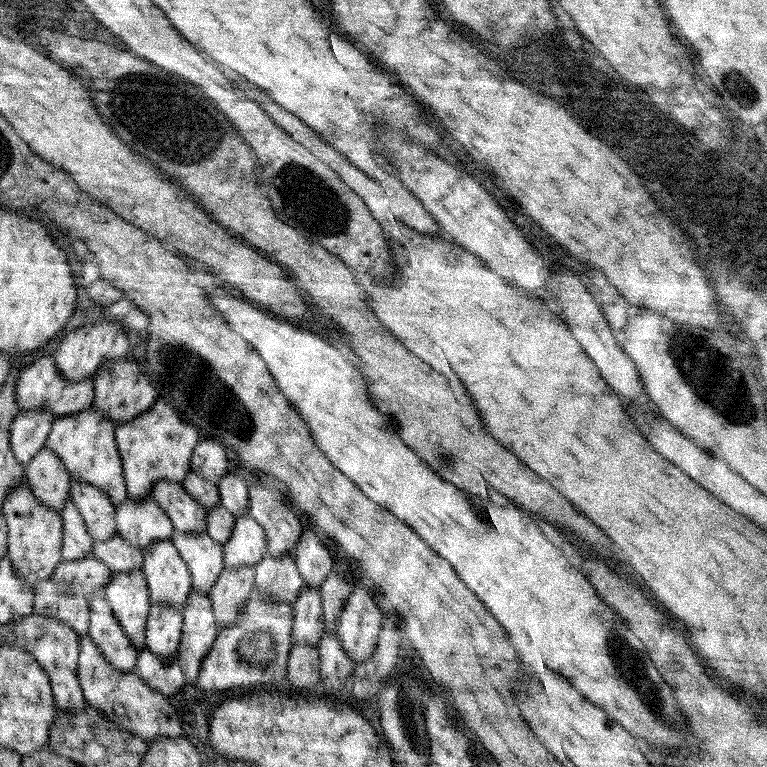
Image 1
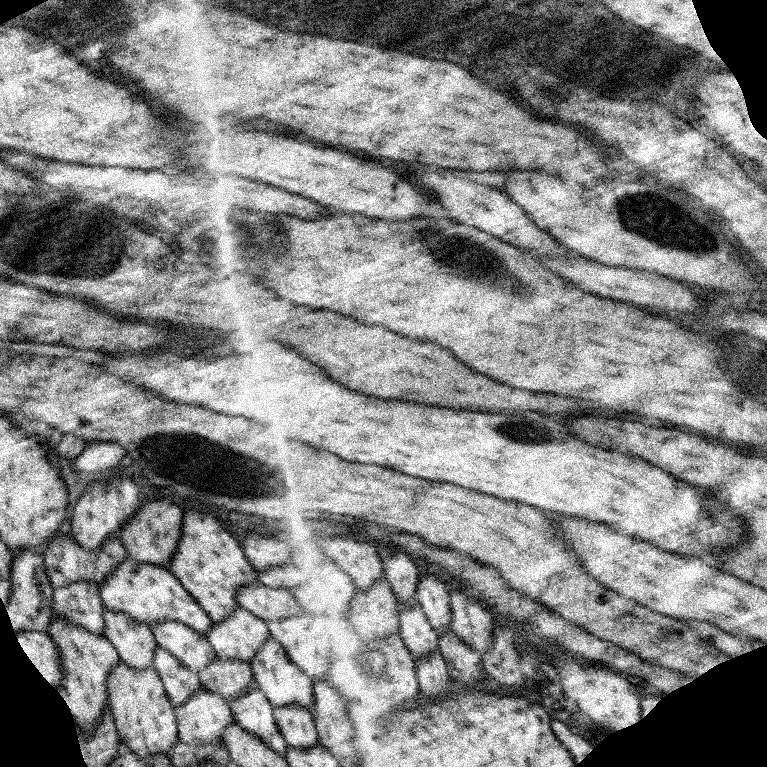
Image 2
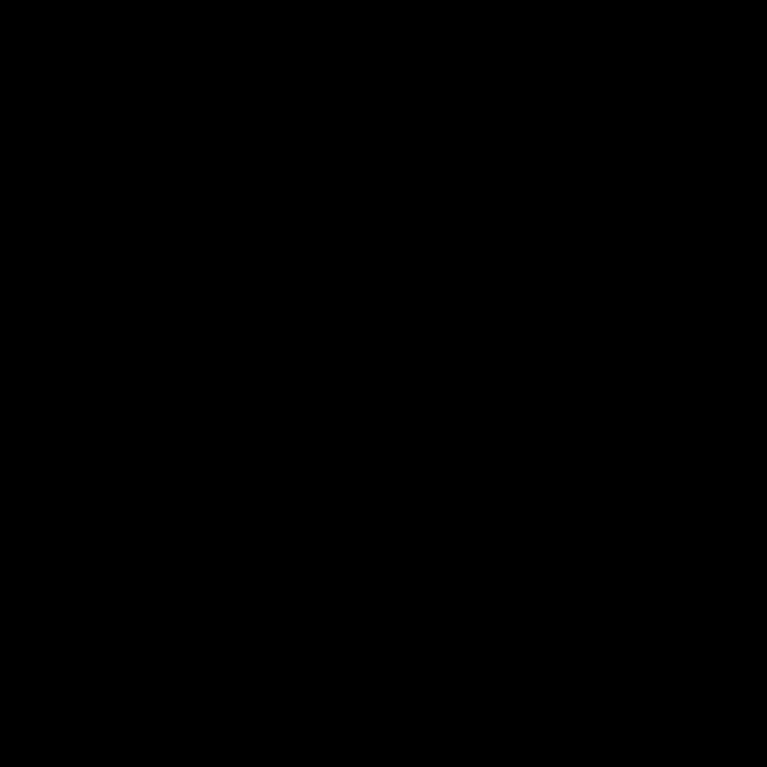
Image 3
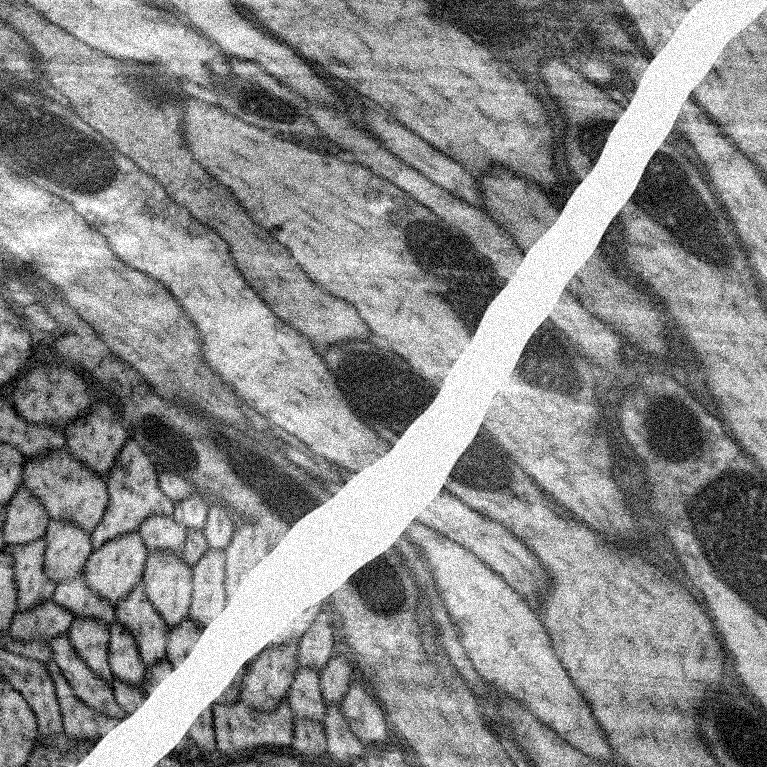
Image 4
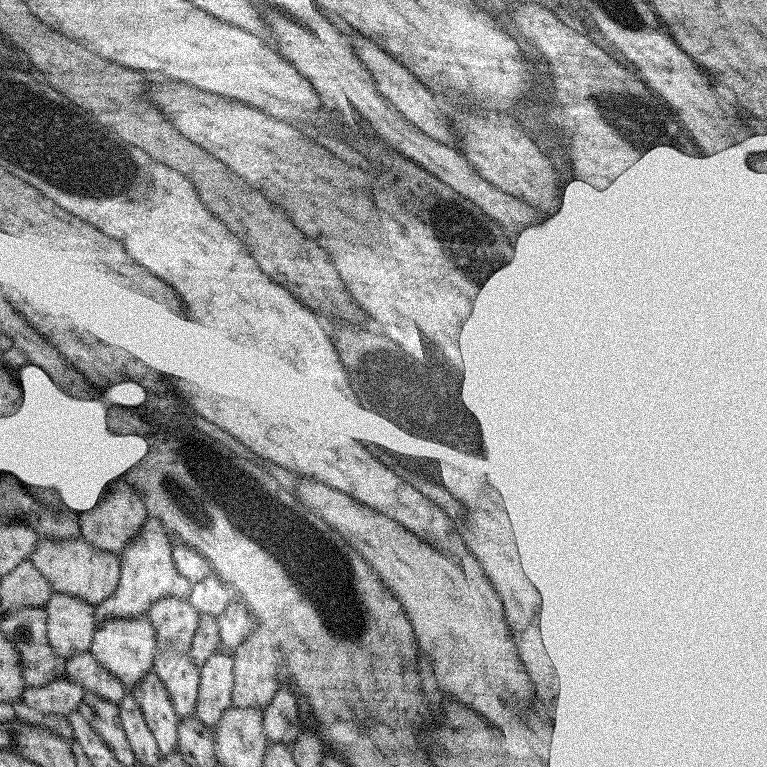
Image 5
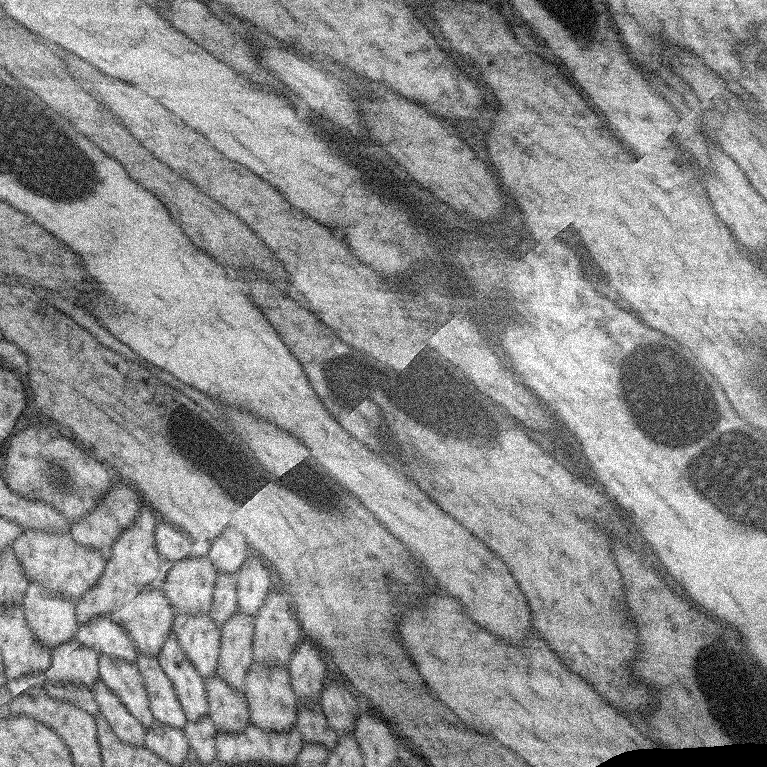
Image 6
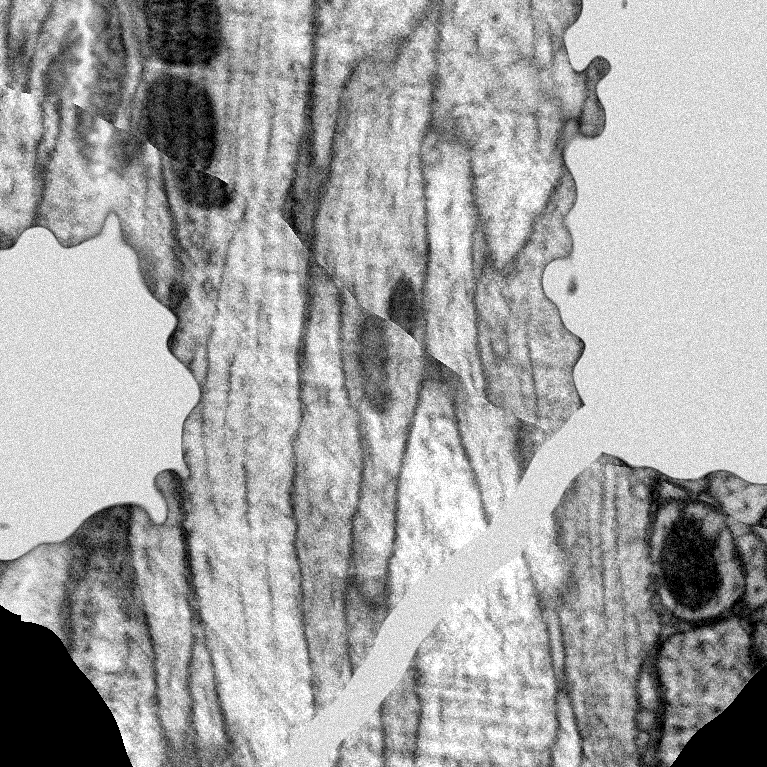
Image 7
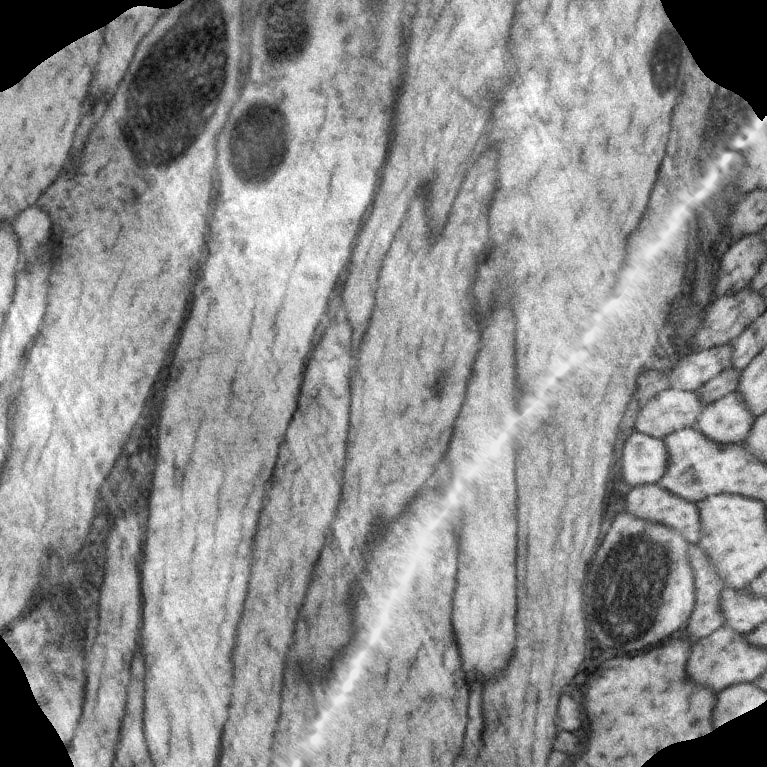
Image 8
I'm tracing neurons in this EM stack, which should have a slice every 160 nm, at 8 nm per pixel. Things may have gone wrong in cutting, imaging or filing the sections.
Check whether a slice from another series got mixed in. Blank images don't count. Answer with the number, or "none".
none

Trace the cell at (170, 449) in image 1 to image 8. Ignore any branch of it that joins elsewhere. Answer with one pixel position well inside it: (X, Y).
(722, 467)

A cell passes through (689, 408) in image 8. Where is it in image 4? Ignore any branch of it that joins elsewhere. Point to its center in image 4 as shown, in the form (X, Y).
(193, 512)

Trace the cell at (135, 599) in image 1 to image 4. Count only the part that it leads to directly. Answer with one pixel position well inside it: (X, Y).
(90, 637)

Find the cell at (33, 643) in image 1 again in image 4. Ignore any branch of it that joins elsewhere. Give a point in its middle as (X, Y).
(31, 678)

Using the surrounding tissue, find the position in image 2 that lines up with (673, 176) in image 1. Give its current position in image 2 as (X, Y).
(556, 68)

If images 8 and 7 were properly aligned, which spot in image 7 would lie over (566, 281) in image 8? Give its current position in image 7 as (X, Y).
(511, 205)

